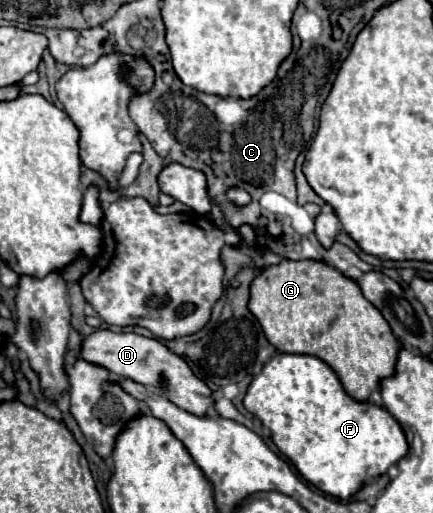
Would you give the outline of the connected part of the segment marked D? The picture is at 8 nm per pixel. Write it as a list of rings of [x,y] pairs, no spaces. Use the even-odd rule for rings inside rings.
[[[97,330],[81,342],[81,358],[107,368],[115,376],[127,376],[129,380],[135,380],[147,388],[165,392],[175,406],[187,408],[187,412],[195,412],[195,416],[207,416],[209,408],[215,404],[211,388],[195,376],[195,372],[181,356],[173,354],[159,340],[151,340],[139,334],[115,334],[109,330]]]

